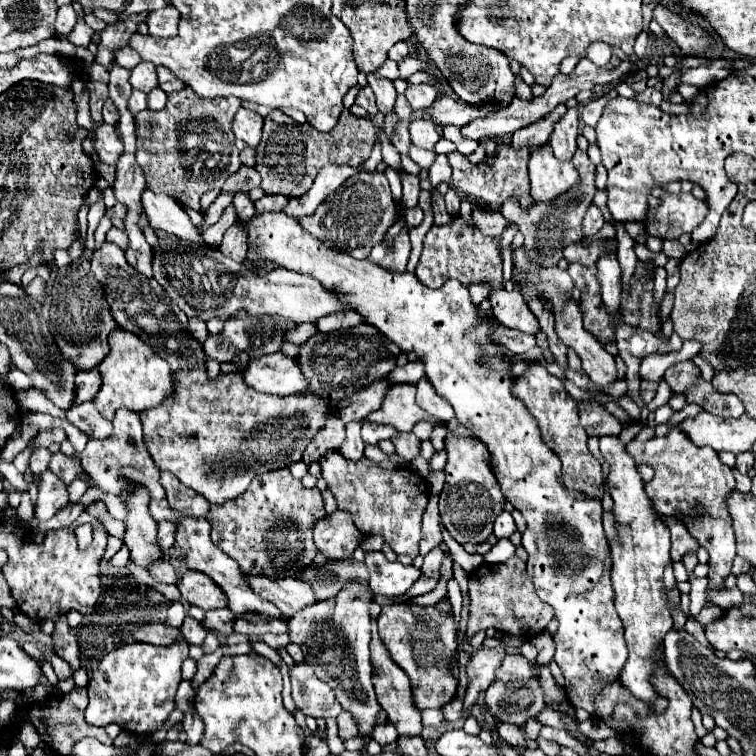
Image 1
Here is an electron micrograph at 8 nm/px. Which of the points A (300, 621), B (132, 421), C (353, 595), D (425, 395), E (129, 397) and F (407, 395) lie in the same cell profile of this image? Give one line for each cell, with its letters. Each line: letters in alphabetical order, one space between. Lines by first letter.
A C
B
D
E
F

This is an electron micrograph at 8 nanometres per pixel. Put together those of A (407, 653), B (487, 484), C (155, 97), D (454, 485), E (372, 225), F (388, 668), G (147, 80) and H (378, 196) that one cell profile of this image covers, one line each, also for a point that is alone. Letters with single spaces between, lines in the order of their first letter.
A
B D
C
E H
F
G

